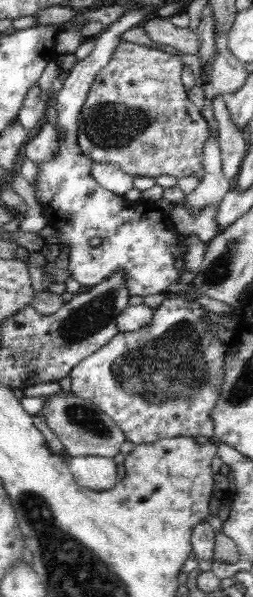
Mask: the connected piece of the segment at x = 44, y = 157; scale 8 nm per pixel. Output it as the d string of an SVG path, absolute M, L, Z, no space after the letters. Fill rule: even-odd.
M46 121L24 145L23 156L39 165L57 155L59 144L57 130Z

